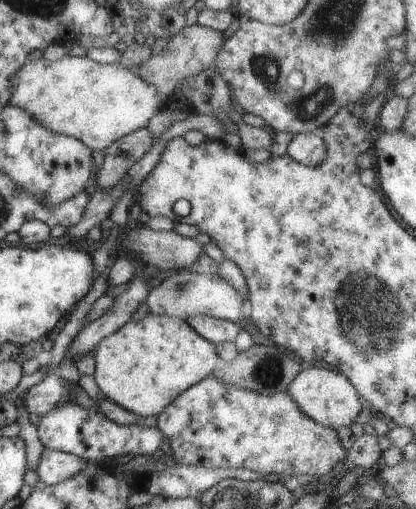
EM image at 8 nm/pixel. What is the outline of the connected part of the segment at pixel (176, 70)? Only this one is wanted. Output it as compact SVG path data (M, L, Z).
M197 23L191 26L185 25L173 35L166 47L155 49L151 58L147 58L145 62L134 68L134 74L139 76L141 80L145 80L147 84L153 84L161 97L166 99L187 78L191 78L191 76L199 74L201 70L213 65L215 55L218 54L224 41L222 34L223 32Z

